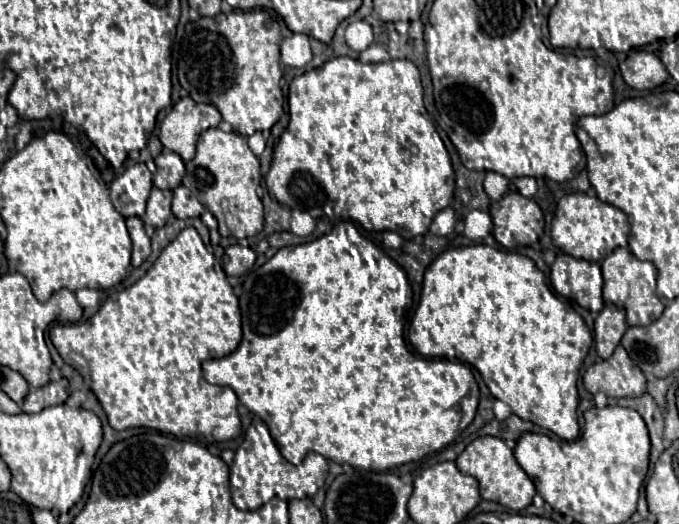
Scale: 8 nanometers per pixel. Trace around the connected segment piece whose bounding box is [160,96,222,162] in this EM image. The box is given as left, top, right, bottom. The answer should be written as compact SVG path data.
M190 96L182 98L162 120L160 142L188 162L196 154L198 136L218 126L220 120L222 116L212 104L196 104Z

